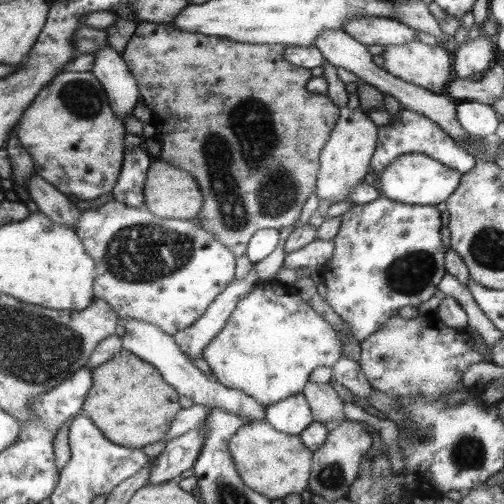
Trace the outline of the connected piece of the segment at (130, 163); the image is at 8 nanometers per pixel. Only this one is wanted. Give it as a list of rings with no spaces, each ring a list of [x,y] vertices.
[[[139,146],[125,154],[123,171],[120,172],[118,183],[112,194],[118,202],[132,208],[145,207],[144,182],[151,167],[152,158]]]

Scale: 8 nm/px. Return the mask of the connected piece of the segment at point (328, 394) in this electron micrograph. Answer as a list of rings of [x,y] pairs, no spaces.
[[[308,383],[301,392],[312,411],[313,422],[326,424],[332,420],[347,420],[344,415],[343,401],[331,384]]]

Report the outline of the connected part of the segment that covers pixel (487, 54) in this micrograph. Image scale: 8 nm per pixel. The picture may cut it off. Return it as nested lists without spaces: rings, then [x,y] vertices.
[[[479,35],[476,39],[458,45],[455,60],[456,78],[472,78],[472,74],[483,74],[493,63],[496,52],[495,42],[488,35]]]

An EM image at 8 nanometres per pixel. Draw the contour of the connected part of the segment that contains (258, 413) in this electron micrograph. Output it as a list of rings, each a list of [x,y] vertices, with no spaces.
[[[126,317],[120,320],[126,333],[121,336],[123,348],[135,353],[140,358],[155,365],[162,373],[167,384],[172,385],[181,394],[192,398],[193,402],[203,404],[208,410],[213,408],[226,409],[228,412],[236,413],[238,416],[246,417],[251,422],[262,421],[265,418],[265,405],[260,404],[255,398],[246,393],[226,388],[214,376],[209,378],[196,367],[194,361],[176,344],[173,335],[164,332],[155,324],[144,322],[134,317]]]

